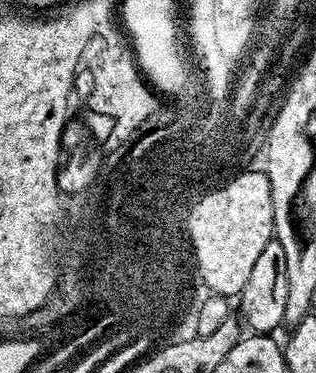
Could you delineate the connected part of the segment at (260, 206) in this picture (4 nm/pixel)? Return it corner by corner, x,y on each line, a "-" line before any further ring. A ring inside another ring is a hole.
241,171
233,181
224,187
224,191
208,196
192,216
192,233
196,237
199,248
200,263
204,265
206,282
217,296
229,298
239,297
246,286
246,278
250,278
250,270
254,270
254,262
258,262
258,254
266,250
268,243
274,239
274,210
272,209
272,191
267,175
263,171

